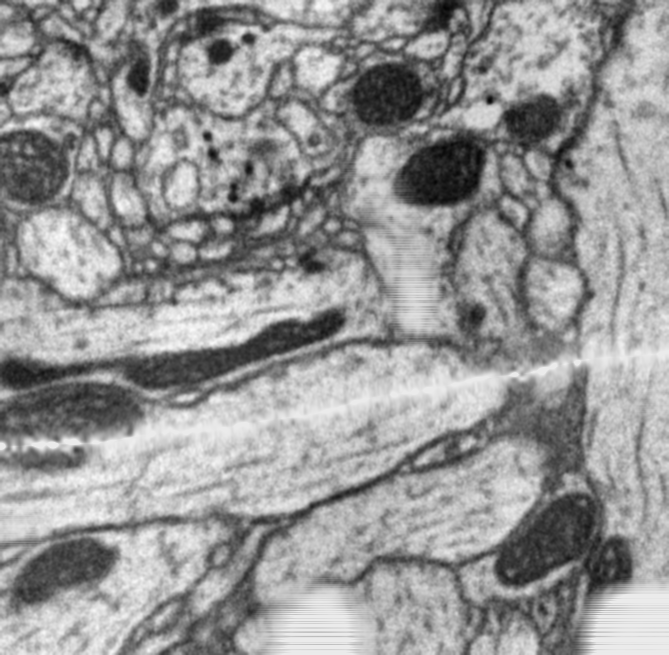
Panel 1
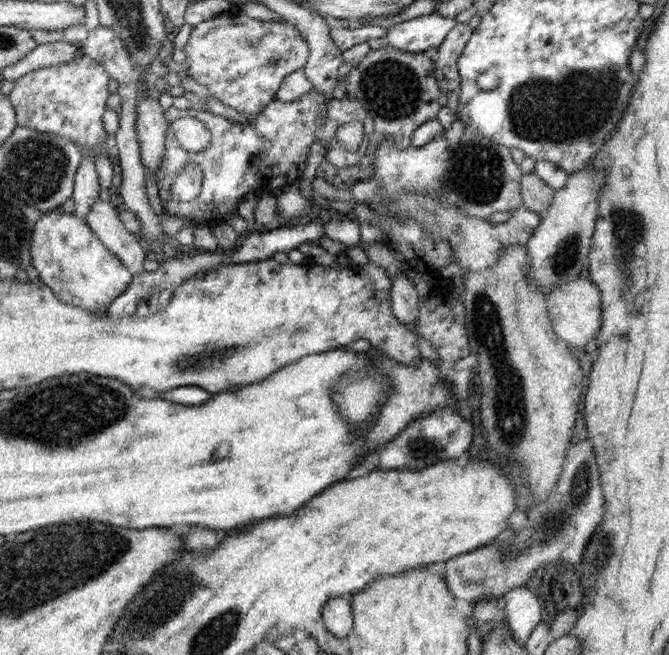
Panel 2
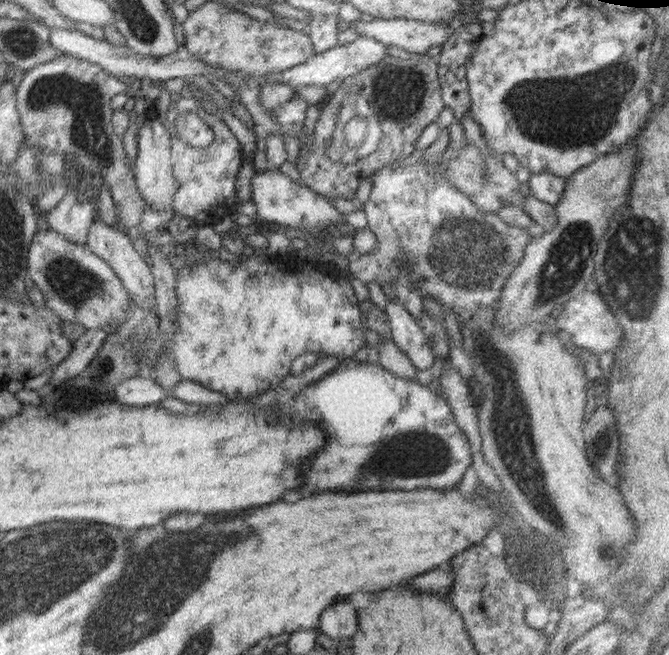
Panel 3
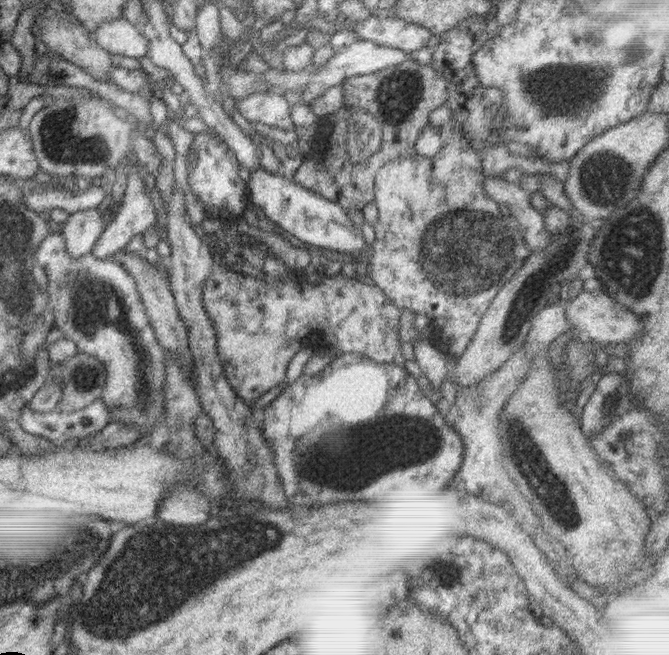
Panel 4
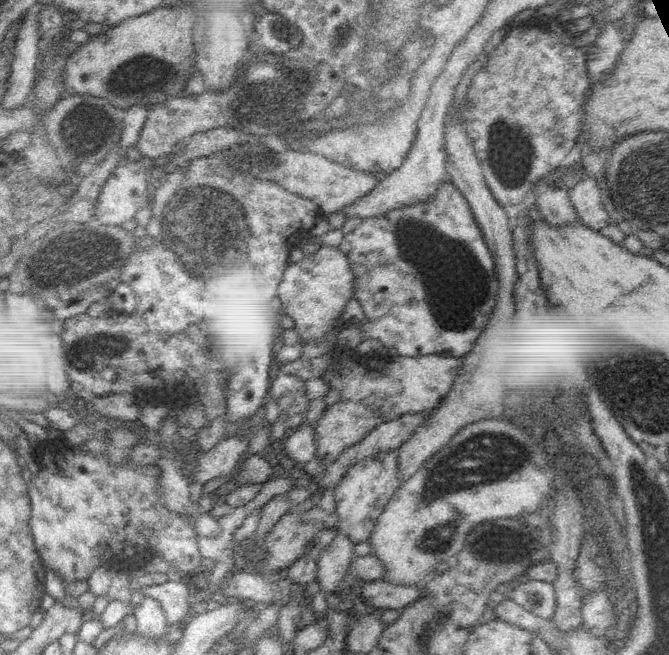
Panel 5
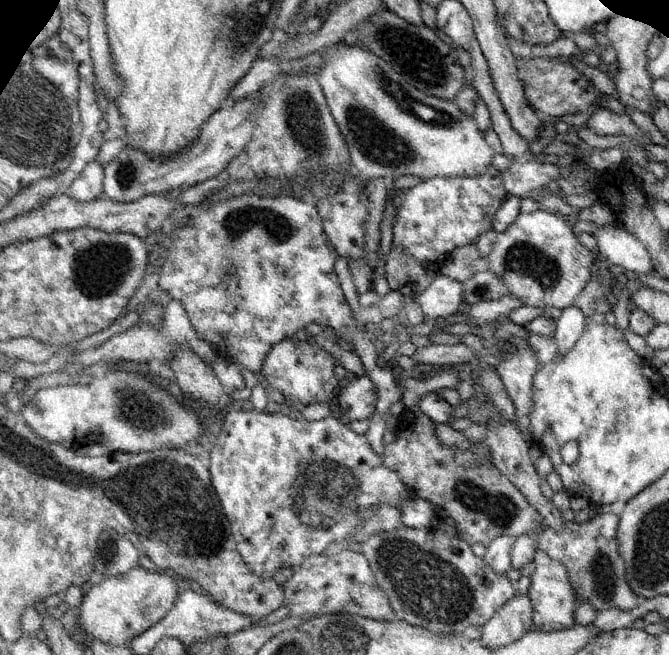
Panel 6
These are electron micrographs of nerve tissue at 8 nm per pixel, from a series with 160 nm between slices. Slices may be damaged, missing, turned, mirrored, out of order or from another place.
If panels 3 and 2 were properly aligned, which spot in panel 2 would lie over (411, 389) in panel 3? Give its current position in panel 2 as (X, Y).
(416, 379)

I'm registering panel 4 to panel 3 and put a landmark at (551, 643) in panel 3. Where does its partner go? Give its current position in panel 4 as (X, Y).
(547, 632)

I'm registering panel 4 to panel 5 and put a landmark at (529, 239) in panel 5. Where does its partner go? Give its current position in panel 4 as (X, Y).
(337, 545)

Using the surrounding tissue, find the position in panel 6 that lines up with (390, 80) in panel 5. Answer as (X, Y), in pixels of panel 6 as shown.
(87, 411)

